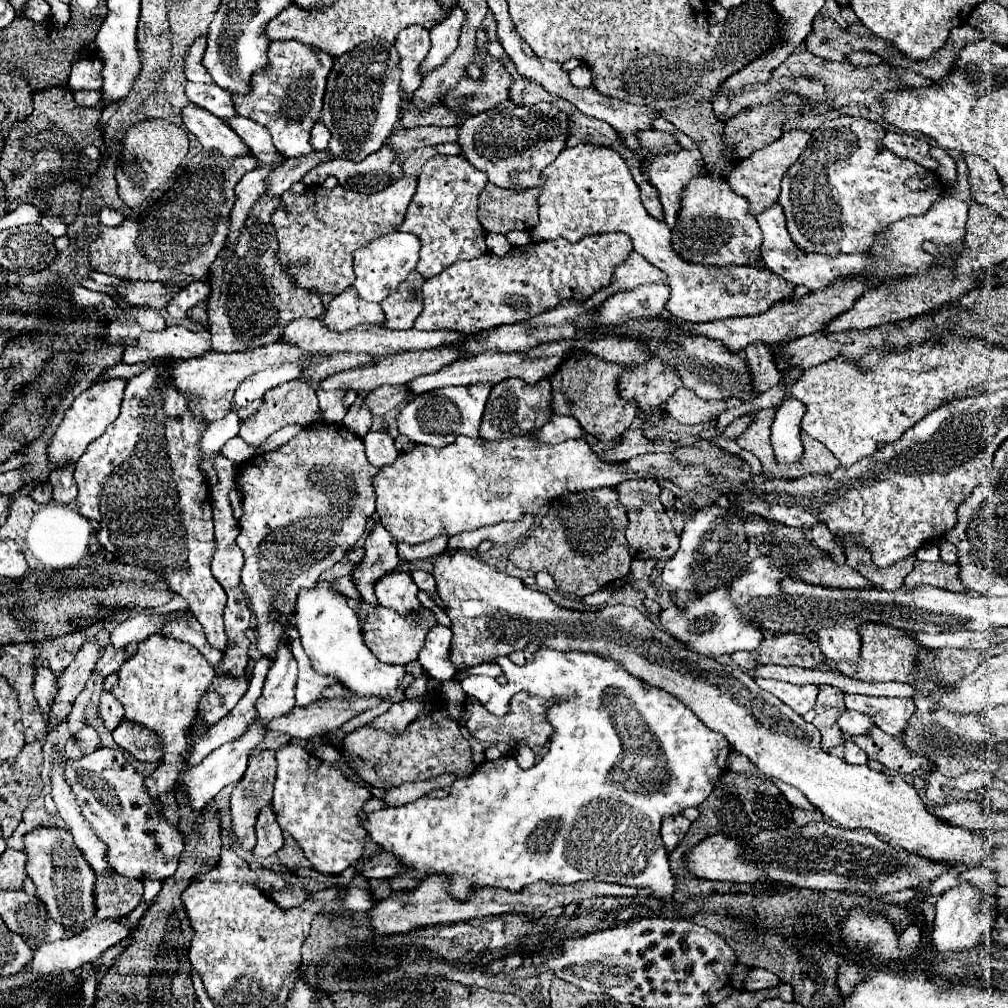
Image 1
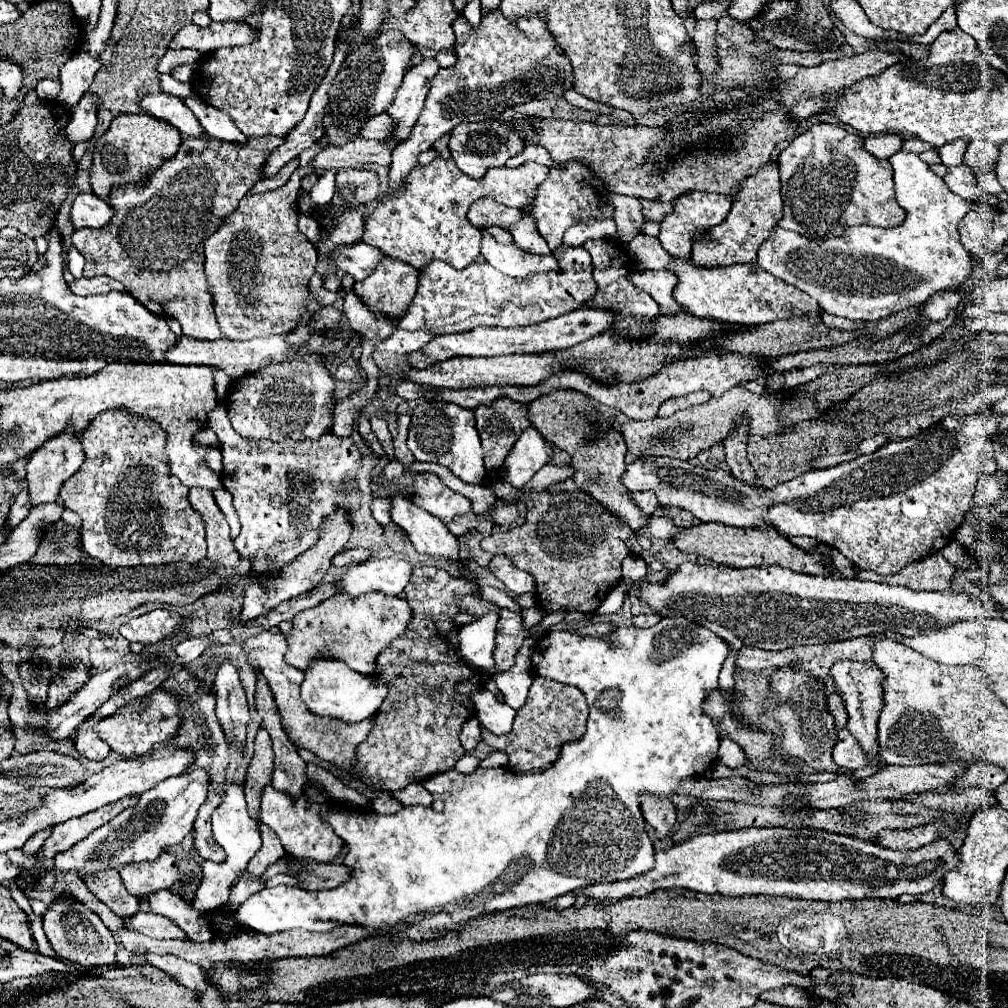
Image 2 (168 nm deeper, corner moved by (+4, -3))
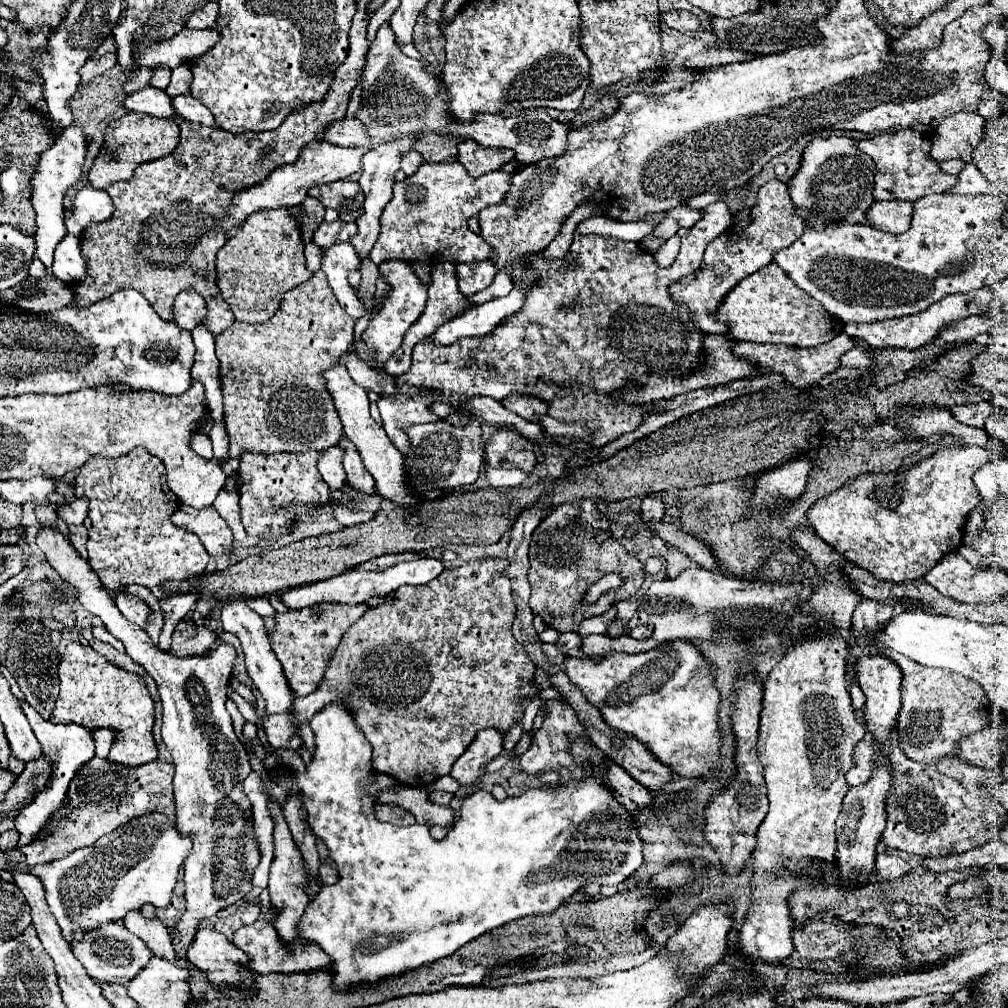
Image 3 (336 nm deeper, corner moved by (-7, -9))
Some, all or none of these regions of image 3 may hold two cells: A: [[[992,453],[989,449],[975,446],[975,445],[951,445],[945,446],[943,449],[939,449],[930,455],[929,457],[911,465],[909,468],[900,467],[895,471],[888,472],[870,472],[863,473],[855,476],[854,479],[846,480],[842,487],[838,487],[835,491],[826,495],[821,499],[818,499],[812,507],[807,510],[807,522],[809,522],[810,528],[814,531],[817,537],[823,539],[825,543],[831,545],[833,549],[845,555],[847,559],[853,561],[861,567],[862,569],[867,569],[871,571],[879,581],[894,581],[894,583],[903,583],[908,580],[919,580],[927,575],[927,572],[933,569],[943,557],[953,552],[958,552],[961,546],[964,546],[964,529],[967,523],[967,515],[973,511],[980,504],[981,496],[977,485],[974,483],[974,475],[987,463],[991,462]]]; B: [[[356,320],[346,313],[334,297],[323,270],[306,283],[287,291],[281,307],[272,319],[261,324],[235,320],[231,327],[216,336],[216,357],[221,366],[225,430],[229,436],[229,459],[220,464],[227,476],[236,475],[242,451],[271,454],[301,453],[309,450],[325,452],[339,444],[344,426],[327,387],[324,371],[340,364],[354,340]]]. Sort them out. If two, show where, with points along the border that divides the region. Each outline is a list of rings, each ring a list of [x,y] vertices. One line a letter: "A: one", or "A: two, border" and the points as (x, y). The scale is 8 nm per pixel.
A: one
B: one

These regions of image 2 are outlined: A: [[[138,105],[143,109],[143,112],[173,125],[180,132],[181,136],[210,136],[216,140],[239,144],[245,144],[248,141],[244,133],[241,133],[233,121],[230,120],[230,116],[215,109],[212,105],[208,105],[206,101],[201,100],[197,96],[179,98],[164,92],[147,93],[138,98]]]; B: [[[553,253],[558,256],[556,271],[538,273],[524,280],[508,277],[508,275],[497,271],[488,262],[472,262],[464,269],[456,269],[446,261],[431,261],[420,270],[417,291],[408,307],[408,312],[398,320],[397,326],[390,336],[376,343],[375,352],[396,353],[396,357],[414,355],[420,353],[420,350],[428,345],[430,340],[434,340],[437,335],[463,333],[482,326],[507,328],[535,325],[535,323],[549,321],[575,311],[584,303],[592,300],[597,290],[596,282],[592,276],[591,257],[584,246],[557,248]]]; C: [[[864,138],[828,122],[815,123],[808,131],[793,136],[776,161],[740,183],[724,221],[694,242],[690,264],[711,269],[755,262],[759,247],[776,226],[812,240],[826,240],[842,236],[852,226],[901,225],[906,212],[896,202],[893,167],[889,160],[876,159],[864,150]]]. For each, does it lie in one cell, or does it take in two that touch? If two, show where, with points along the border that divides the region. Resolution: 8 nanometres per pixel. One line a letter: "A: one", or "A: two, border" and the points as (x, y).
A: two, border (181, 98), (181, 101), (194, 115), (206, 135)
B: two, border (396, 326), (409, 330), (429, 329), (437, 334)
C: two, border (776, 161), (780, 184), (779, 192), (782, 201), (782, 216), (777, 223), (778, 225)

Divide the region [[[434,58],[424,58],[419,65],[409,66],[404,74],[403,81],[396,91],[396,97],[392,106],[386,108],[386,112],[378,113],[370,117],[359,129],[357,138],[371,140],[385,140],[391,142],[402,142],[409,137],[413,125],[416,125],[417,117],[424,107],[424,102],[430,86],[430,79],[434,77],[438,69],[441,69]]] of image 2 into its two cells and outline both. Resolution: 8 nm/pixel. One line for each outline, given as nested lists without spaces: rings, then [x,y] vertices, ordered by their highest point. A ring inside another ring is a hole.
[[[424,58],[419,65],[407,68],[392,106],[386,108],[386,113],[395,122],[395,128],[392,128],[389,137],[385,138],[388,144],[402,142],[409,137],[424,107],[430,79],[441,69],[438,64],[434,58]]]
[[[386,112],[378,113],[360,127],[357,138],[385,140],[392,132],[392,128],[395,128],[392,117]]]

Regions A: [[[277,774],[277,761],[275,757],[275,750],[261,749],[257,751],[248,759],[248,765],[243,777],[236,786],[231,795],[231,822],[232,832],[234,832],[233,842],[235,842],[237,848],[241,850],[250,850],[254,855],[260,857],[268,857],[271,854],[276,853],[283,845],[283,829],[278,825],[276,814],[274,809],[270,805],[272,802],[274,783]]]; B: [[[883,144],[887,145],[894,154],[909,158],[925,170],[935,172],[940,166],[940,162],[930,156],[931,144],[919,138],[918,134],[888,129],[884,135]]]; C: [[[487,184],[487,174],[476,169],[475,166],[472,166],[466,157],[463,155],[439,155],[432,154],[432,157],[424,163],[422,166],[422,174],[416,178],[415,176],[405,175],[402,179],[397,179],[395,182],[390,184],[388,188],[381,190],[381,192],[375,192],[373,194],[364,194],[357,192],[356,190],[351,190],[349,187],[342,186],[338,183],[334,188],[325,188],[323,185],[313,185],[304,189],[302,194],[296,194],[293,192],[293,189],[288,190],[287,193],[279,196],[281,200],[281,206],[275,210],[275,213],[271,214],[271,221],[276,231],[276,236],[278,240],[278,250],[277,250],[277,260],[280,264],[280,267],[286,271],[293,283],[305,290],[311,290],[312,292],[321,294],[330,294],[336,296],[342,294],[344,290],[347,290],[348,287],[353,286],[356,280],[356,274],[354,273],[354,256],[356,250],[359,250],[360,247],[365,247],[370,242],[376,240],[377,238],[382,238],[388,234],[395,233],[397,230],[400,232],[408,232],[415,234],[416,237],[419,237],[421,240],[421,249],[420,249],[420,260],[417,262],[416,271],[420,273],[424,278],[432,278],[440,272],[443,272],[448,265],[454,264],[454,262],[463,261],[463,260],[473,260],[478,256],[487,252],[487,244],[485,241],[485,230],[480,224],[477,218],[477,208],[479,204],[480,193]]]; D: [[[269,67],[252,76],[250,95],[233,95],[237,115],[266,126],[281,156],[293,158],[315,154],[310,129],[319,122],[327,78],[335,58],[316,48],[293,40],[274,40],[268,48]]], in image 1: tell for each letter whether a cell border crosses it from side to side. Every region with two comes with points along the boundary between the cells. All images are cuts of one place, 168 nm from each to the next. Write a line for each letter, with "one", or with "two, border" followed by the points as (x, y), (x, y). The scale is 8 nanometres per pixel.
A: two, border (269, 804), (263, 806), (256, 816), (254, 822), (256, 843), (252, 850)
B: one
C: two, border (417, 178), (414, 193), (409, 200), (398, 229)
D: one

